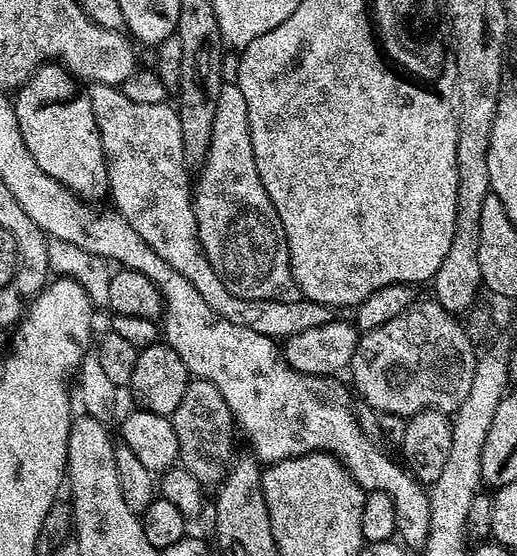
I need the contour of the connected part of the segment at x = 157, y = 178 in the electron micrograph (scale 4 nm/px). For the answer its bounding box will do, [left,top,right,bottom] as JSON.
[87,84,334,338]

